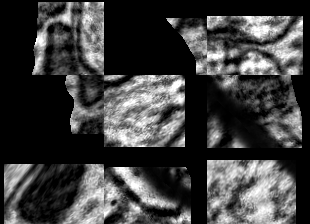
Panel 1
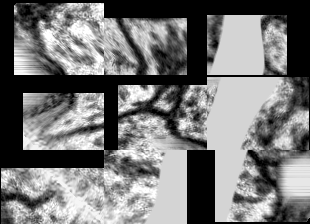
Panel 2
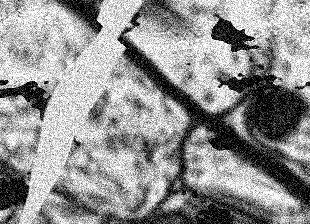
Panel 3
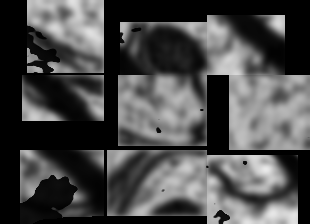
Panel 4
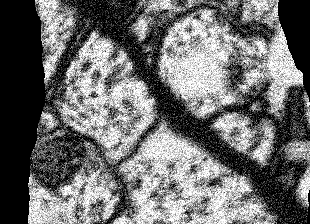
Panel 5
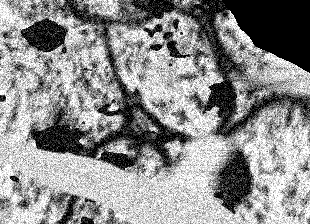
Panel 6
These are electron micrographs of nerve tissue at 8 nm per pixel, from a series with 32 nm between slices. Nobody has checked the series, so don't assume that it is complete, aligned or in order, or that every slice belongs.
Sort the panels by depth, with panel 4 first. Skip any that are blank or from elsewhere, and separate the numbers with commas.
4, 5, 2, 6, 3, 1

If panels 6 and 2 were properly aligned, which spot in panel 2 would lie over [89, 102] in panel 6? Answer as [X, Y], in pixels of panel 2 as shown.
[135, 143]

